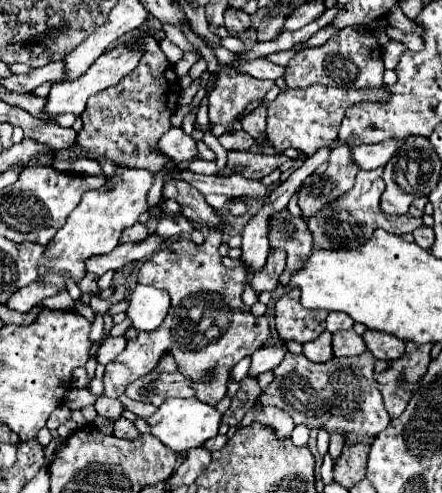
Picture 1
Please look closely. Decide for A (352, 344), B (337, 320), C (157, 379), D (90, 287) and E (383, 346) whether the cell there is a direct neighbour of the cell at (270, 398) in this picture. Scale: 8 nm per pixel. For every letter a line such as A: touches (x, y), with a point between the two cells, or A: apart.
A: touches (350, 356)
B: apart
C: apart
D: apart
E: touches (371, 353)

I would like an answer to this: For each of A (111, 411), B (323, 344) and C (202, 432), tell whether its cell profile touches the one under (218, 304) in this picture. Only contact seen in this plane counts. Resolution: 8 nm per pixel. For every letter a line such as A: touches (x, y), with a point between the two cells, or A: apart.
A: touches (109, 396)
B: apart
C: touches (204, 402)

